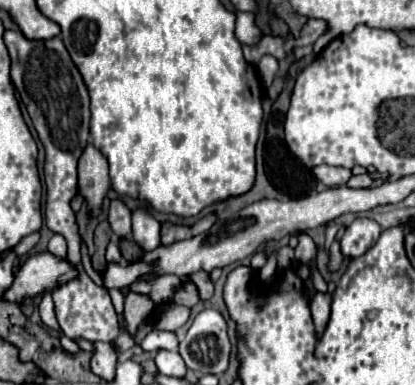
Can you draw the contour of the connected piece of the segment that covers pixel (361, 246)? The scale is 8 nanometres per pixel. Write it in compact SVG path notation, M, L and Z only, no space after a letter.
M355 218L343 238L341 238L341 250L345 256L349 258L355 258L355 256L361 256L365 254L379 238L379 234L383 232L383 228L371 220L371 218Z

